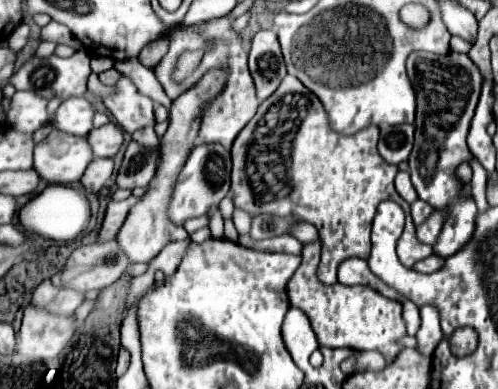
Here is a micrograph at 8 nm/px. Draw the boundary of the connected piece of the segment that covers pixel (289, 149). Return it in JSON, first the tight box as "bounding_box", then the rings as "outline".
{"bounding_box":[231,75,433,285],"outline":[[[287,75],[283,83],[277,87],[277,91],[259,105],[255,117],[247,123],[247,127],[243,127],[243,131],[237,135],[233,143],[233,149],[231,149],[233,205],[251,215],[267,213],[267,215],[279,215],[279,217],[295,217],[299,221],[307,221],[315,225],[322,244],[317,276],[321,283],[329,285],[329,283],[336,283],[338,266],[343,259],[351,259],[351,257],[369,259],[369,251],[371,251],[369,235],[371,235],[375,209],[379,207],[381,201],[387,201],[387,199],[395,201],[403,205],[403,211],[407,215],[405,231],[401,239],[397,241],[397,257],[403,263],[403,267],[411,269],[417,261],[429,257],[433,249],[415,239],[415,225],[411,221],[409,203],[399,197],[393,185],[393,179],[399,169],[383,161],[383,157],[377,153],[377,141],[379,141],[377,127],[367,127],[359,131],[359,135],[353,135],[351,139],[343,139],[343,135],[335,135],[329,129],[327,113],[323,111],[323,105],[319,103],[319,99],[311,95],[311,91],[307,91],[307,87],[303,87],[303,83],[297,77]]]}

